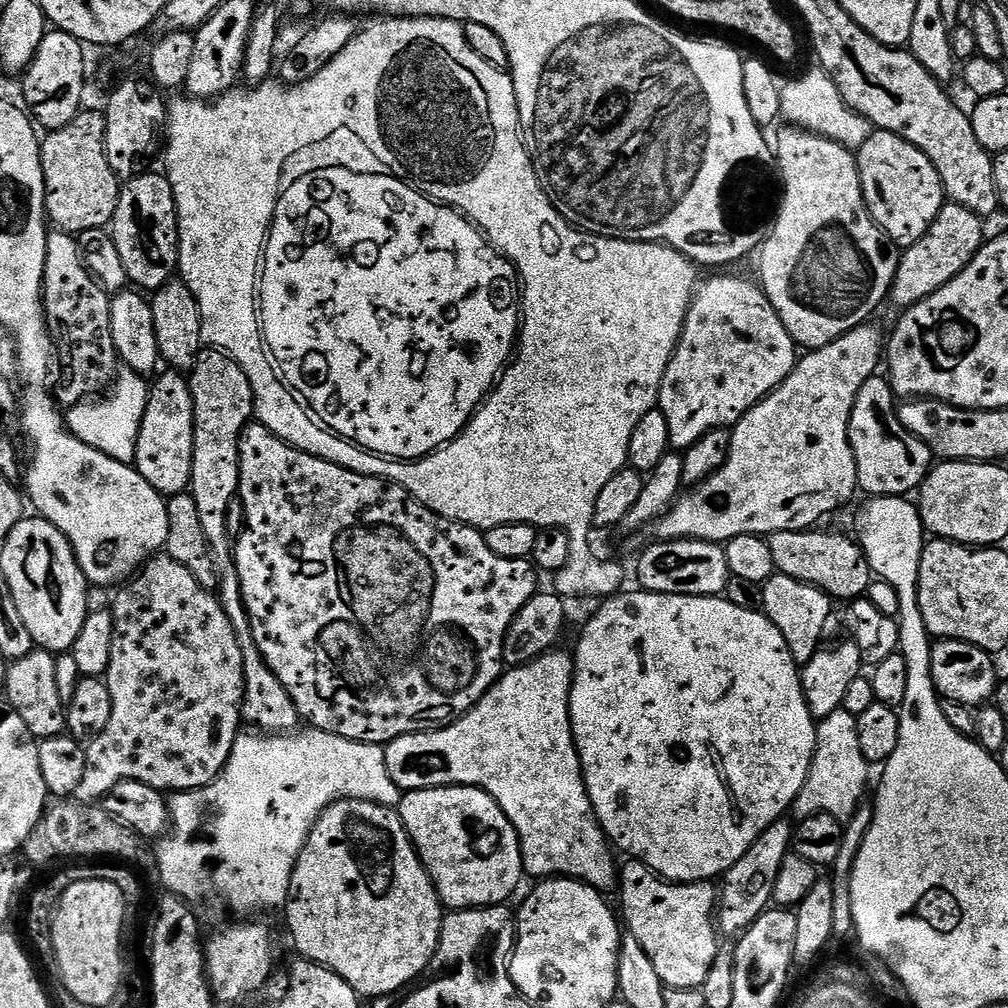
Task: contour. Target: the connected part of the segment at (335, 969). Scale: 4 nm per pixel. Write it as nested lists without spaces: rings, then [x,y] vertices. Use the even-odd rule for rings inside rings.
[[[339,800],[334,802],[318,818],[318,822],[312,828],[312,833],[308,835],[308,840],[304,844],[302,854],[292,871],[292,881],[290,882],[290,894],[286,905],[288,912],[288,928],[292,931],[292,940],[296,943],[299,955],[306,960],[312,960],[315,964],[321,964],[334,974],[341,976],[361,998],[375,998],[378,996],[390,996],[407,989],[413,982],[419,981],[429,962],[434,958],[436,947],[440,945],[440,926],[444,922],[445,909],[440,902],[440,896],[436,888],[432,885],[432,880],[420,861],[420,856],[416,852],[416,847],[412,844],[412,839],[408,837],[408,831],[404,828],[404,823],[396,808],[387,808],[374,802],[365,800]]]

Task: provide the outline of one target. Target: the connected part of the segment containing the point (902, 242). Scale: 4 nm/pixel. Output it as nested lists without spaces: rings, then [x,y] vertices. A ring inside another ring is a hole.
[[[879,130],[873,131],[855,157],[864,201],[876,225],[901,249],[917,244],[946,203],[943,183],[930,158],[910,142]]]

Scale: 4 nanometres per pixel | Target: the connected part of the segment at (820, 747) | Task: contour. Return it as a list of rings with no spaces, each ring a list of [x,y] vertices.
[[[840,709],[828,715],[826,719],[819,721],[816,729],[816,752],[815,758],[812,760],[811,770],[808,772],[807,782],[802,790],[796,796],[793,804],[793,813],[797,813],[797,817],[812,816],[816,812],[829,813],[831,816],[838,818],[842,822],[846,822],[863,801],[863,794],[868,780],[868,771],[870,766],[862,754],[861,747],[858,746],[858,730],[856,716],[850,714],[849,711]]]

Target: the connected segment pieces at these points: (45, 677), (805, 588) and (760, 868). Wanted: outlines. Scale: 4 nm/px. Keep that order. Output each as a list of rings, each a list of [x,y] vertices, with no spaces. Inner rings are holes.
[[[33,650],[26,658],[11,661],[8,666],[8,677],[3,691],[8,695],[11,711],[26,722],[30,734],[37,741],[48,740],[52,736],[65,735],[68,726],[66,700],[60,697],[60,680],[56,677],[57,657],[51,652]]]
[[[779,574],[772,575],[763,585],[763,590],[764,615],[770,622],[774,622],[774,626],[778,626],[782,638],[786,638],[786,646],[790,646],[790,654],[796,659],[797,665],[808,664],[810,658],[814,658],[814,654],[822,647],[820,639],[824,636],[824,627],[827,626],[834,607],[832,597],[821,588]]]
[[[788,818],[775,820],[752,844],[752,850],[722,877],[718,888],[718,907],[714,919],[725,937],[739,937],[773,903],[774,882],[778,882],[778,870],[782,870],[784,857],[789,855],[794,835],[793,821]]]

